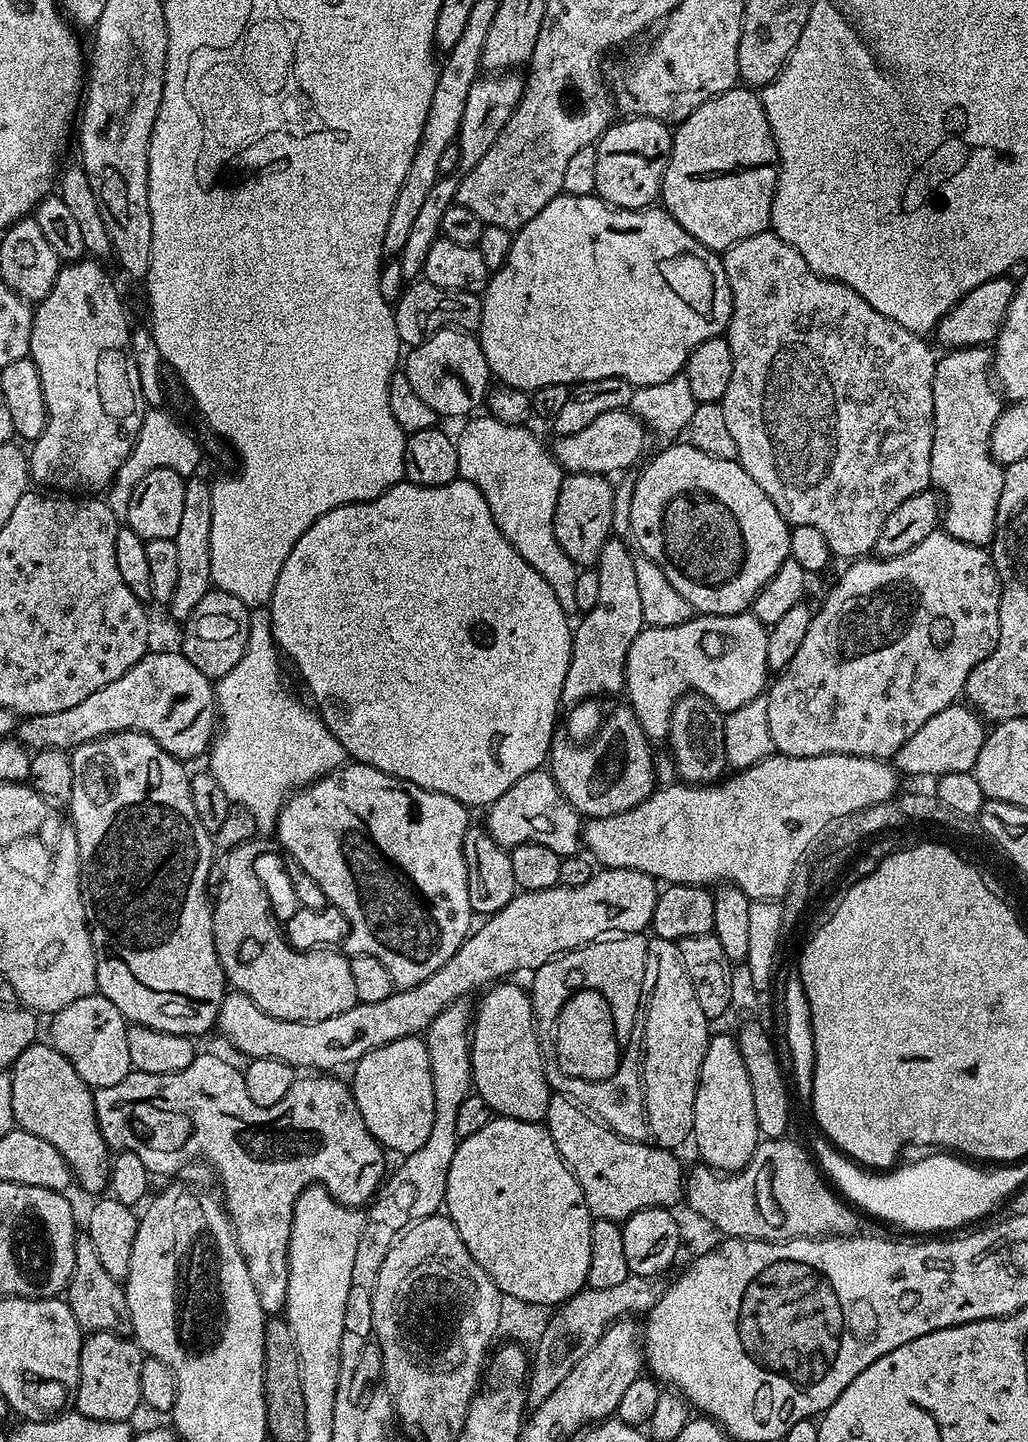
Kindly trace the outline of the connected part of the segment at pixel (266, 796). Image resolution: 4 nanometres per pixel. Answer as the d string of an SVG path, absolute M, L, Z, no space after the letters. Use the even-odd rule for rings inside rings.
M253 611L250 615L250 634L246 642L246 654L242 654L238 666L230 674L215 681L218 731L212 741L210 771L218 778L222 790L226 790L233 805L250 810L261 833L271 833L276 819L284 809L284 802L301 788L307 788L316 780L333 772L345 763L346 753L342 742L330 734L326 722L311 703L299 700L284 685L282 653L272 636L272 617L267 611Z

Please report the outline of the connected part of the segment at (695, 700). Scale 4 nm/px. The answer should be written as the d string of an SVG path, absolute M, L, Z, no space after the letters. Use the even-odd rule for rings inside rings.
M689 692L687 696L678 698L670 714L666 745L675 764L675 775L683 783L715 784L725 775L728 759L724 741L724 717L725 713L700 692Z

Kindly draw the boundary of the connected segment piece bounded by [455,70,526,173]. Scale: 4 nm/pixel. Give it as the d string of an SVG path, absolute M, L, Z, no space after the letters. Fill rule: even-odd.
M505 70L499 74L481 75L470 86L470 95L466 98L466 111L462 114L462 126L456 135L455 144L458 146L458 169L461 173L474 170L486 150L494 146L498 134L512 117L512 112L524 93L525 77L516 70Z

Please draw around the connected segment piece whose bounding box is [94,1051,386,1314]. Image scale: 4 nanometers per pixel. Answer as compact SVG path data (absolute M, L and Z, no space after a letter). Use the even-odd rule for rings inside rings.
M201 1051L194 1058L194 1062L190 1062L190 1066L186 1066L186 1070L178 1070L174 1074L146 1074L145 1072L133 1070L128 1073L126 1078L122 1078L122 1082L118 1082L109 1088L95 1089L94 1092L96 1117L109 1149L121 1152L132 1151L134 1154L138 1154L150 1174L156 1175L157 1172L160 1176L172 1176L175 1172L182 1171L187 1164L194 1163L195 1160L205 1160L216 1171L216 1176L220 1179L221 1186L224 1187L224 1192L222 1191L224 1211L228 1213L228 1218L232 1222L236 1234L236 1244L240 1247L240 1253L246 1262L246 1270L250 1270L250 1282L254 1282L254 1290L258 1293L258 1302L266 1314L280 1314L288 1307L286 1302L286 1294L288 1293L286 1265L292 1219L294 1218L294 1206L300 1195L310 1187L319 1186L327 1190L339 1204L360 1210L376 1195L377 1188L380 1187L386 1176L386 1168L384 1172L386 1149L379 1140L372 1137L370 1130L366 1130L366 1122L362 1122L362 1114L354 1102L351 1087L345 1081L343 1084L336 1077L336 1074L308 1074L305 1076L308 1076L305 1080L304 1077L297 1078L294 1086L290 1086L289 1092L279 1102L274 1102L274 1106L257 1106L250 1099L250 1094L246 1094L244 1073L239 1067L235 1068L230 1061L223 1060L220 1056L211 1056L210 1053ZM276 1224L280 1227L280 1248L276 1248Z

